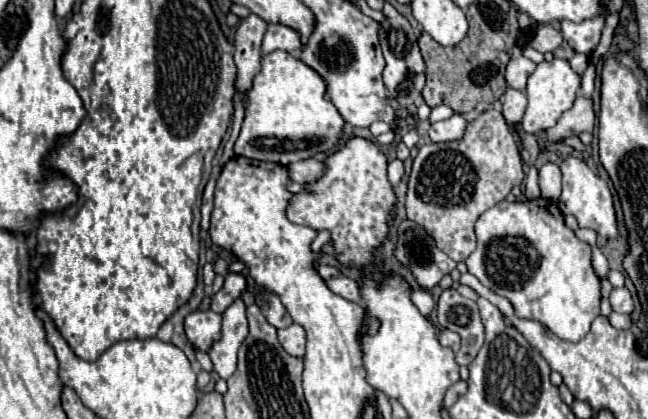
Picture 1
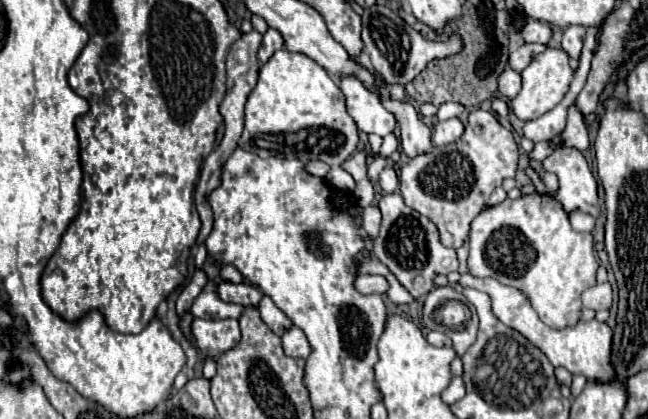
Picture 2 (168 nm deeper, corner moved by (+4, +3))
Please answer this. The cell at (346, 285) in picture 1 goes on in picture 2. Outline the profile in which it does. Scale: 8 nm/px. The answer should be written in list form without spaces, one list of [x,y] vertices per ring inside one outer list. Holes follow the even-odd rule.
[[[358,276],[354,280],[354,288],[360,294],[384,294],[388,290],[388,282],[382,276]]]

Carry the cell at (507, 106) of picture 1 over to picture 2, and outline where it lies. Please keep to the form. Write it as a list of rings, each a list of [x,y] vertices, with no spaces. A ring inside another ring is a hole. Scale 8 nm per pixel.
[[[506,68],[498,78],[498,92],[506,100],[514,100],[520,92],[520,74],[514,72],[512,68]]]

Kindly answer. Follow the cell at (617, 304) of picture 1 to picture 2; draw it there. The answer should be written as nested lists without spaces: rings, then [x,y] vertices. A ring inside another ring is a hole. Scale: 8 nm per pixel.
[[[596,284],[594,288],[588,288],[582,294],[582,302],[586,308],[592,310],[608,310],[612,306],[612,286],[606,284]]]

